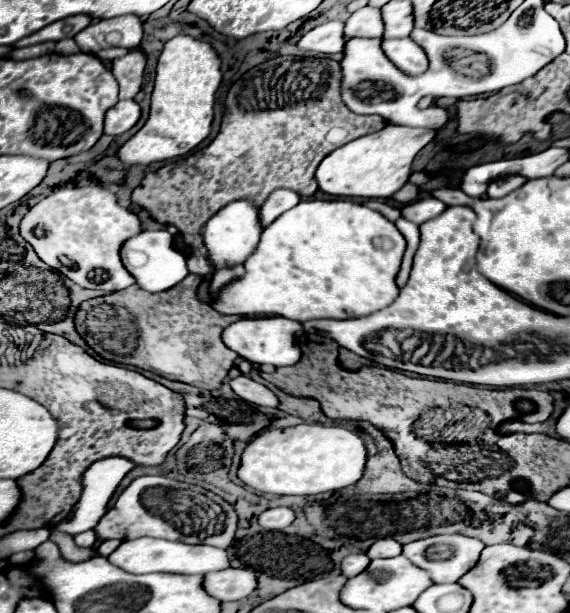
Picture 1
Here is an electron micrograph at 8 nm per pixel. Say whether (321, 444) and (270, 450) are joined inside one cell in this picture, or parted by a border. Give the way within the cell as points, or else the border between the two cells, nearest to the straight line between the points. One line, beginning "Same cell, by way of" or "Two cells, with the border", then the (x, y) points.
Same cell, by way of (283, 460)

